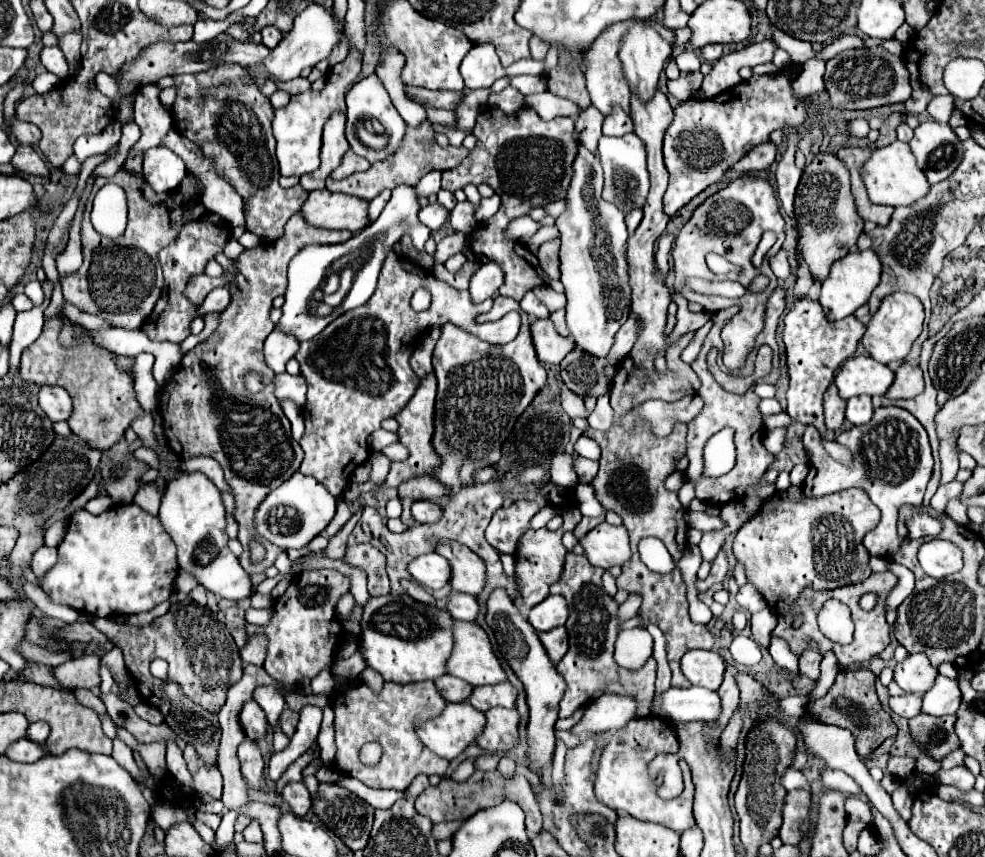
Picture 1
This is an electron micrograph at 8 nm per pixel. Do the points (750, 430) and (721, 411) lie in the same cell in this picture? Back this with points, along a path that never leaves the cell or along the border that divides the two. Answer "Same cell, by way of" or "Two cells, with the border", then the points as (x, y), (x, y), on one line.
Same cell, by way of (736, 420)

